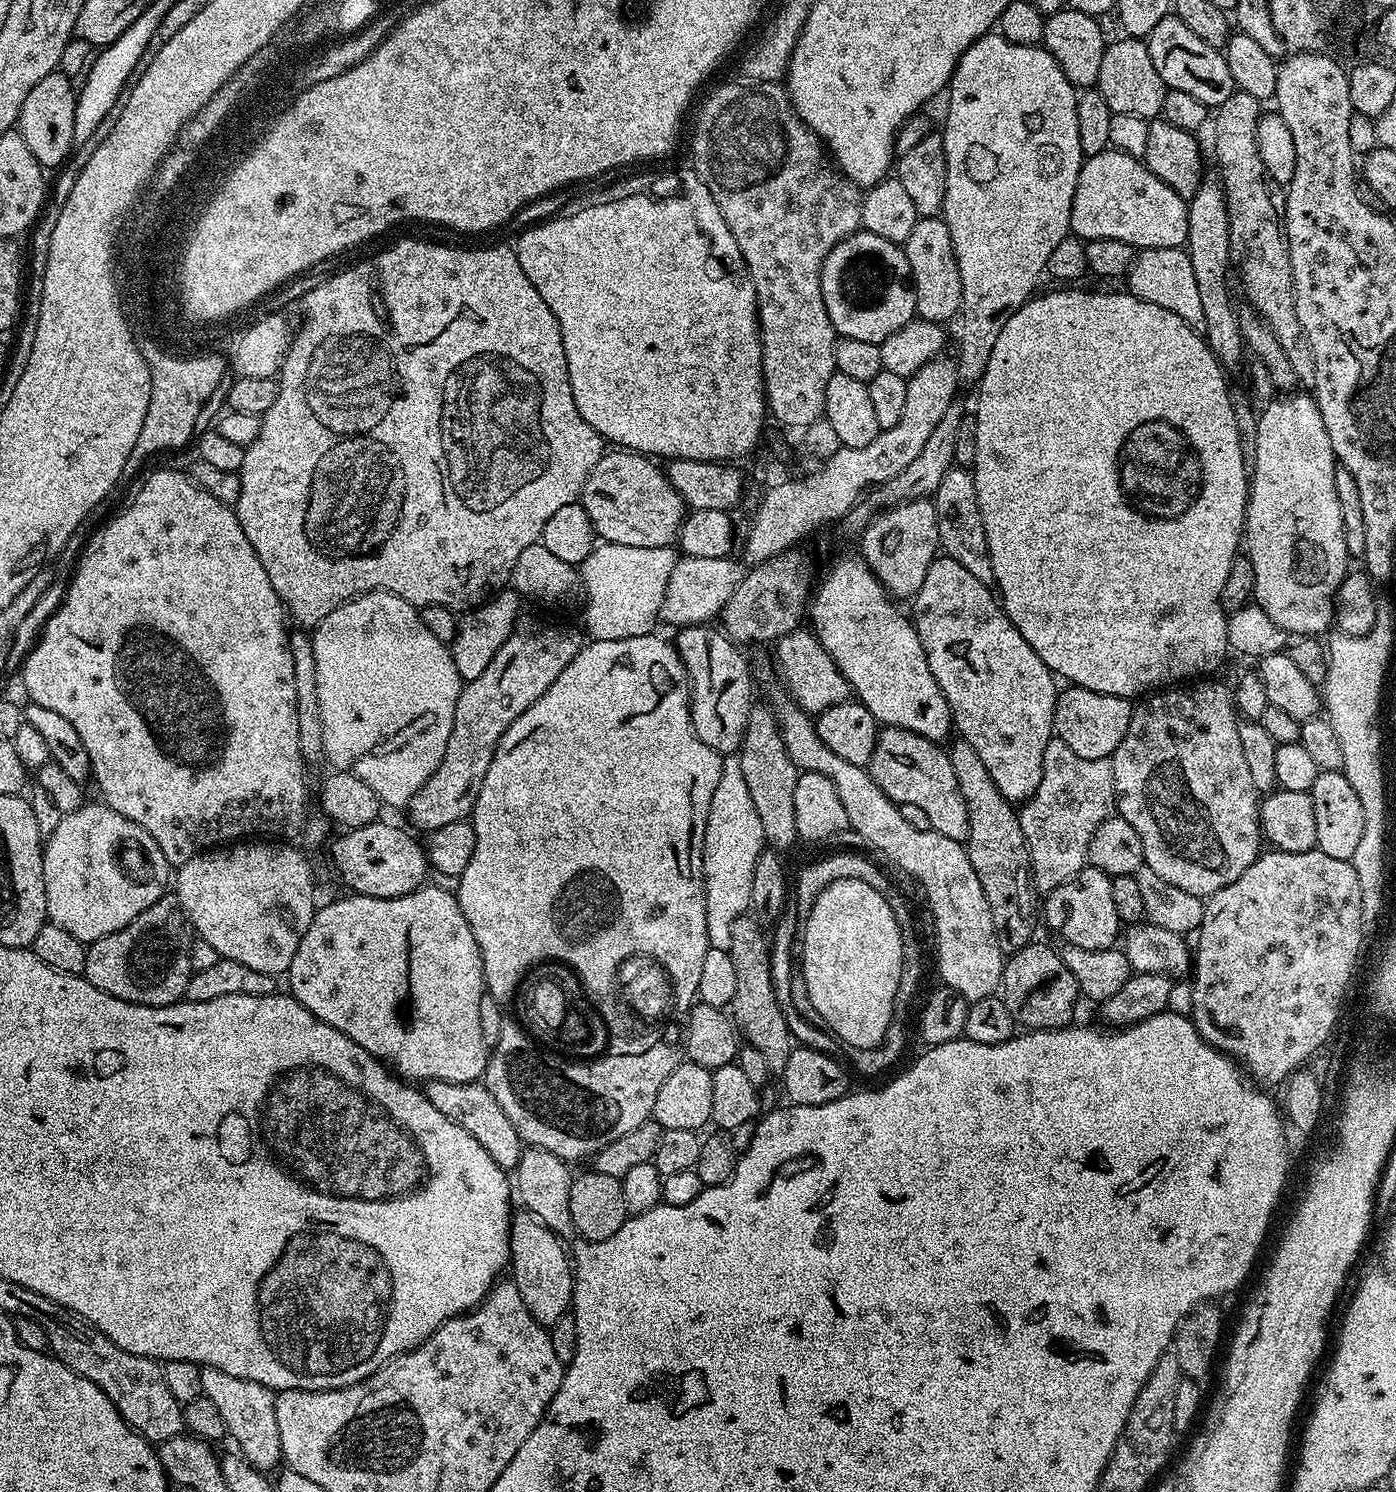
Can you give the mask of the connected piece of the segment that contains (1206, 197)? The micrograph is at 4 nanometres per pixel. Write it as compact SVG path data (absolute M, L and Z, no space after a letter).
M1208 170L1200 181L1198 190L1187 201L1188 206L1188 243L1186 251L1190 258L1190 266L1194 266L1194 279L1198 285L1198 294L1202 301L1202 310L1206 314L1206 322L1202 335L1208 342L1208 348L1225 369L1241 367L1246 356L1244 339L1240 333L1240 320L1237 309L1232 309L1232 296L1228 293L1228 272L1230 273L1230 230L1228 229L1228 207L1224 197L1224 186L1219 171Z

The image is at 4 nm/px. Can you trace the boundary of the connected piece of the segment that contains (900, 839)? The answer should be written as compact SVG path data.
M787 706L779 709L778 721L782 742L785 743L786 754L793 766L800 772L817 772L826 774L830 782L834 782L834 790L838 790L838 798L842 798L842 807L846 809L849 829L857 832L872 848L877 848L892 864L897 864L908 876L913 876L920 883L924 896L928 899L928 908L932 911L932 924L936 927L936 968L944 979L944 984L955 995L971 1002L978 998L997 995L1000 979L1004 973L1006 953L998 946L998 938L994 934L994 922L990 918L990 906L986 902L986 894L982 890L982 882L978 882L978 874L974 874L974 866L970 866L967 847L954 838L946 838L932 830L914 830L906 818L902 818L900 805L895 804L883 790L876 785L871 772L862 764L851 764L846 758L838 758L830 746L818 738L816 721L801 708Z

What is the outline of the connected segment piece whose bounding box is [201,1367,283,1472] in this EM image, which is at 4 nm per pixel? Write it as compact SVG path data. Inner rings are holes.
M217 1368L201 1369L202 1388L214 1406L221 1411L222 1420L226 1422L228 1436L238 1442L240 1454L263 1472L270 1472L276 1464L280 1464L281 1435L278 1434L278 1418L276 1394L271 1388L264 1387L253 1380L234 1378Z

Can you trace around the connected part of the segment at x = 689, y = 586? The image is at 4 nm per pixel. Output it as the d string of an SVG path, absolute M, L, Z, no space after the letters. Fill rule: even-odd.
M681 555L673 563L670 578L664 582L664 595L658 600L658 616L662 621L675 626L690 624L707 625L719 617L720 612L730 602L730 594L738 590L746 568L731 555L722 558L694 558Z

